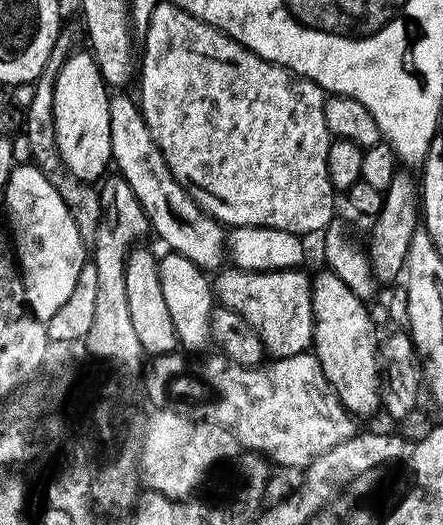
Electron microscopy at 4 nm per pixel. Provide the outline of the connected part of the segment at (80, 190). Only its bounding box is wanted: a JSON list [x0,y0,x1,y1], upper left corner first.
[22,28,102,244]

